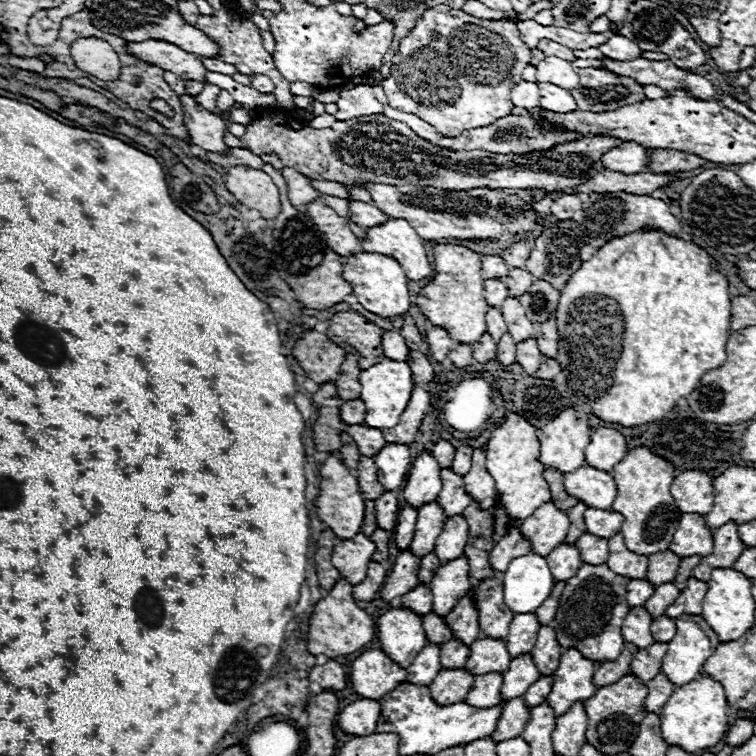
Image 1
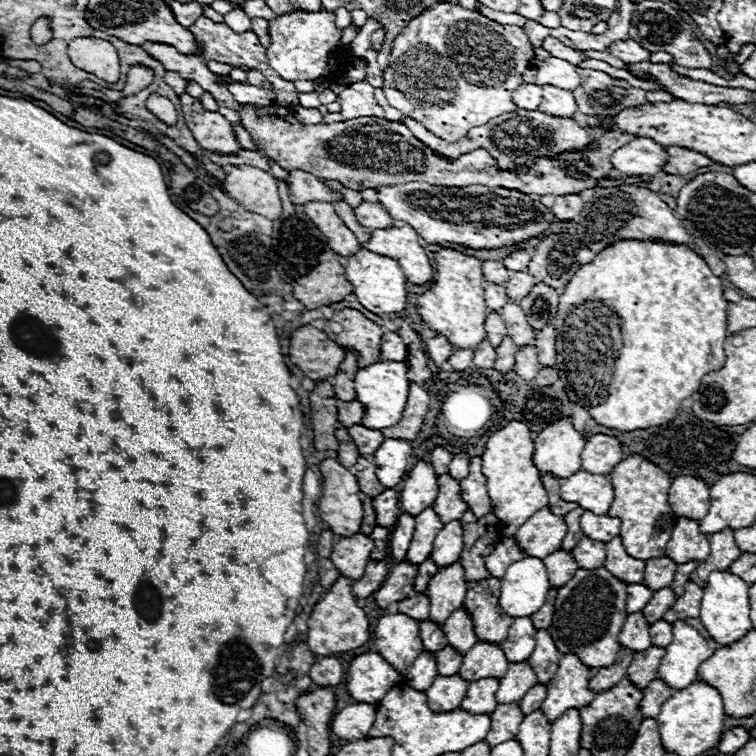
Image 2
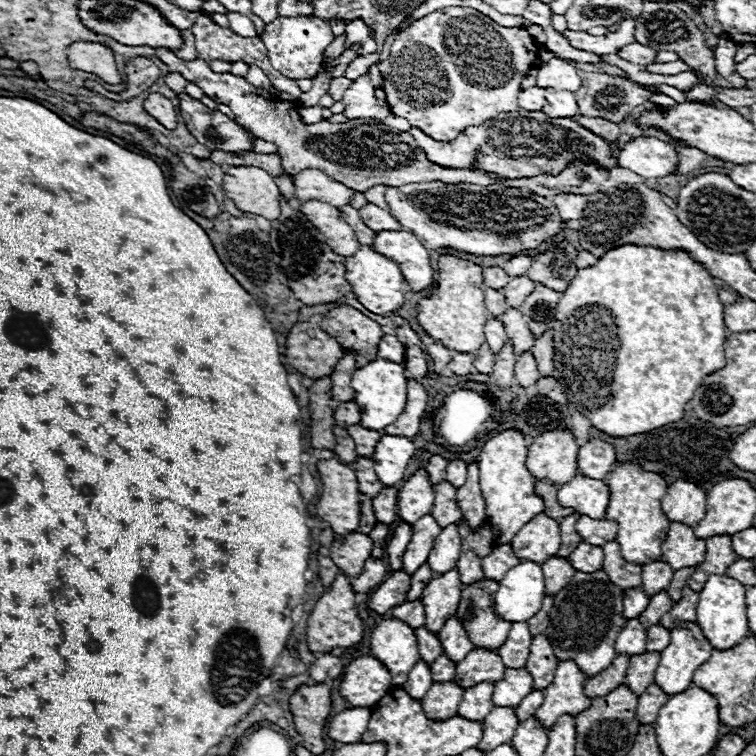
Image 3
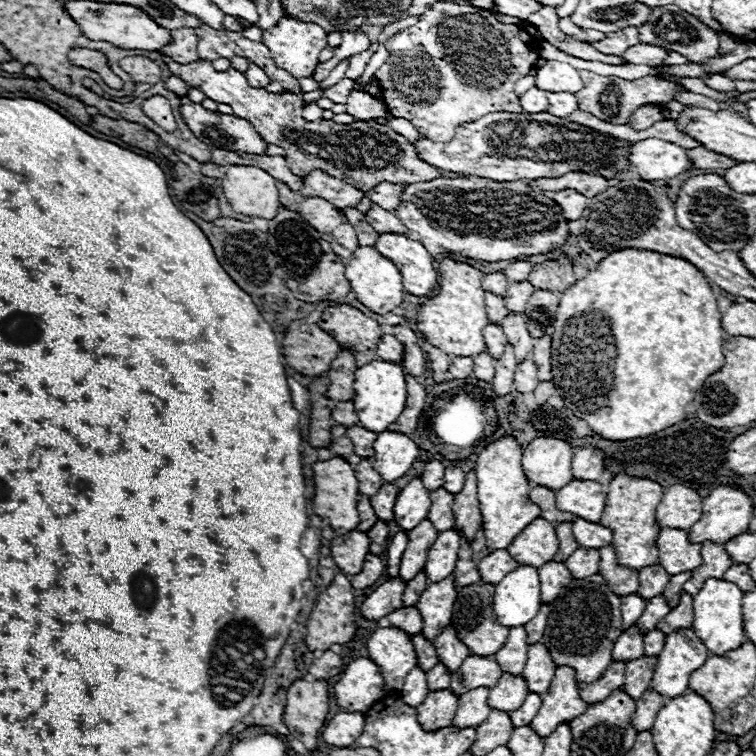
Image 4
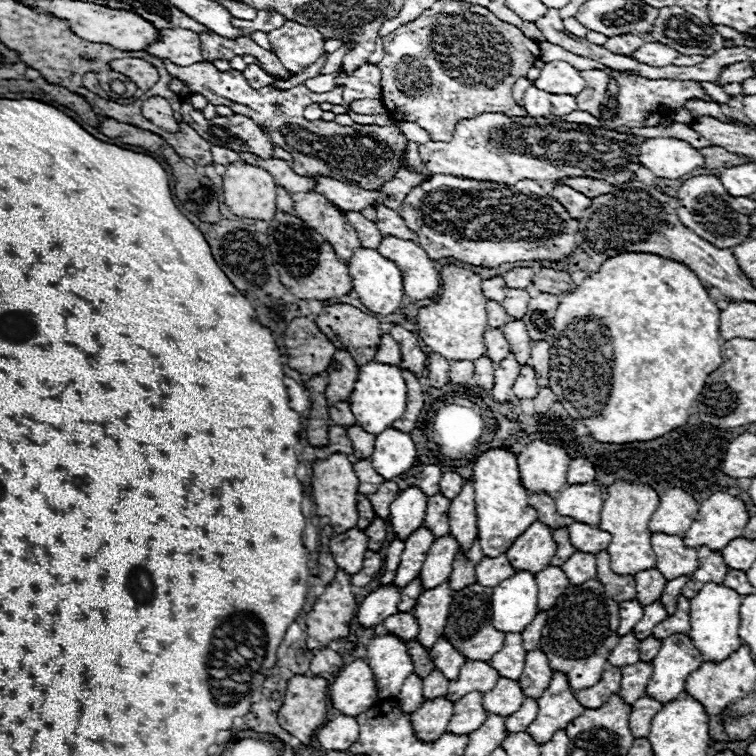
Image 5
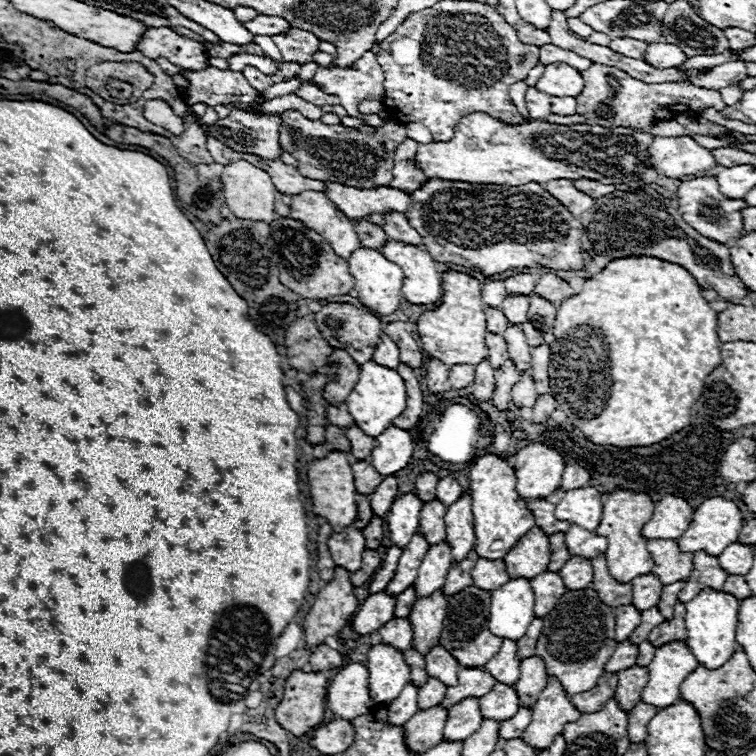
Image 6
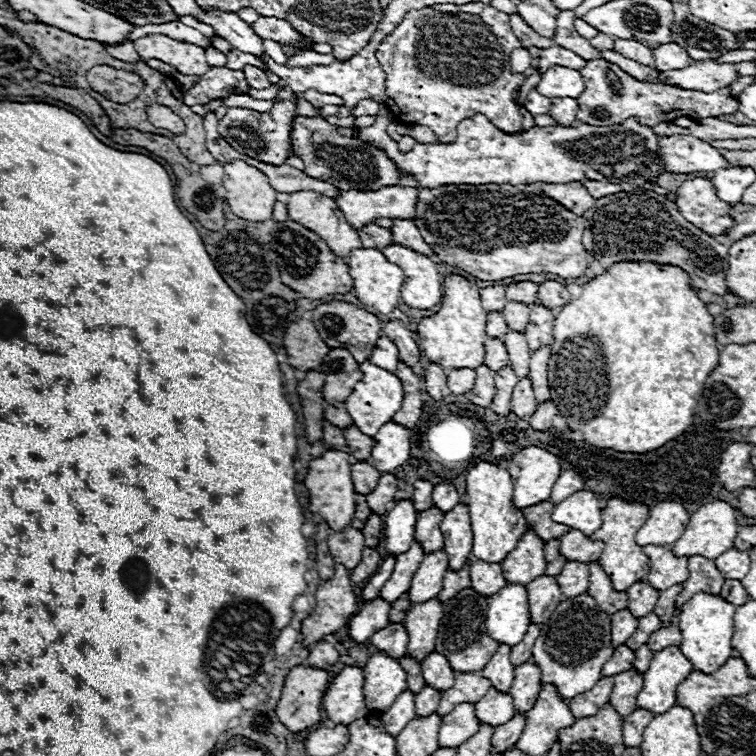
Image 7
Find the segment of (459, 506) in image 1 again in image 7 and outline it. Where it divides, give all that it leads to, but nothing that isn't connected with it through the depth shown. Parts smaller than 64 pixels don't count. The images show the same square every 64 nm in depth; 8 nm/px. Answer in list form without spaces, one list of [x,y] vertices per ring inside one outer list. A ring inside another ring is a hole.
[[[436,506],[418,514],[414,538],[422,544],[424,552],[434,552],[444,546],[444,538],[442,538],[442,530],[440,530],[442,518],[444,518],[444,512]]]

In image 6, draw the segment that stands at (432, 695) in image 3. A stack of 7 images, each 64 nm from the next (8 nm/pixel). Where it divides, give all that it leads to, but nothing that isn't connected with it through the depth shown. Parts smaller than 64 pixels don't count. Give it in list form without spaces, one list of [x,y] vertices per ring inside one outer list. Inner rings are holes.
[[[442,704],[418,710],[404,726],[406,730],[406,744],[412,750],[424,752],[432,746],[436,746],[442,740],[444,724],[448,718],[448,710],[442,708]]]

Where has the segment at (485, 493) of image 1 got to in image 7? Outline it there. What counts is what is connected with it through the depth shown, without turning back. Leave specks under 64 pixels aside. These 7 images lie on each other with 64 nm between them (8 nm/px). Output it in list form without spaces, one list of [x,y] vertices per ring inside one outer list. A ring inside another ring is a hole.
[[[464,502],[456,504],[452,512],[444,514],[442,520],[444,550],[448,552],[448,562],[452,570],[460,570],[472,552],[472,524],[470,512]]]

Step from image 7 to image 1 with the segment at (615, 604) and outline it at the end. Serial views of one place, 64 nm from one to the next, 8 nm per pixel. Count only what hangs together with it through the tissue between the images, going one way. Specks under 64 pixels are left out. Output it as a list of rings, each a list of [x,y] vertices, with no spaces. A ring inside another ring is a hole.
[[[618,532],[618,536],[612,536],[608,540],[608,546],[610,546],[610,554],[608,554],[606,564],[612,572],[628,576],[628,578],[644,578],[646,576],[648,556],[636,556],[634,552],[628,552],[622,532]]]

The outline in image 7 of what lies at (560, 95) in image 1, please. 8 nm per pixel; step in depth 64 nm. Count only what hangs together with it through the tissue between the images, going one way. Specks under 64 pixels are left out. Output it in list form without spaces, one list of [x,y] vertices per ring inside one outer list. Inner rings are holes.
[[[554,98],[548,114],[554,116],[562,126],[572,126],[576,122],[576,112],[578,112],[576,100],[570,100],[570,98]]]

